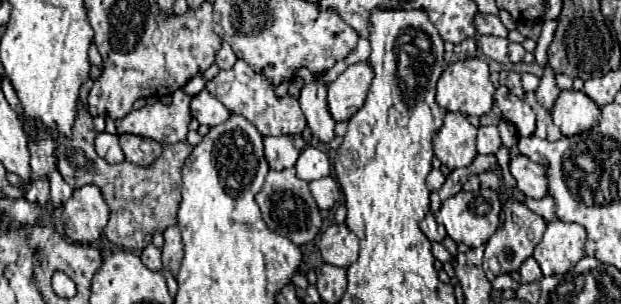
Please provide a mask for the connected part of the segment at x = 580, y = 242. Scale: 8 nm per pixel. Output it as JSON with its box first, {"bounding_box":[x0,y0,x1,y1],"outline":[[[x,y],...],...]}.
{"bounding_box":[534,220,586,275],"outline":[[[562,220],[550,222],[534,250],[543,275],[565,275],[574,268],[578,260],[584,258],[584,242],[586,230],[580,224],[566,224]]]}

